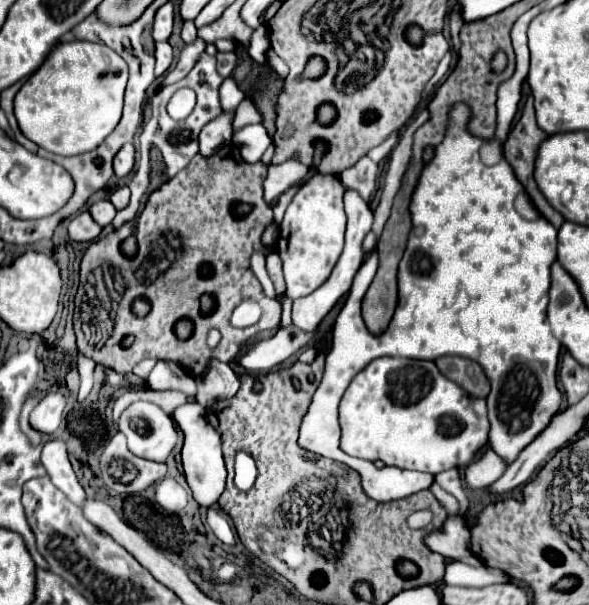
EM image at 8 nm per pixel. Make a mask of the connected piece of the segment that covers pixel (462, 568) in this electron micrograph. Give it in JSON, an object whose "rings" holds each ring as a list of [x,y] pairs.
{"rings":[[[451,561],[445,571],[445,583],[449,585],[463,585],[463,587],[485,587],[497,583],[509,582],[509,576],[499,570],[491,569],[487,565],[473,567],[461,561]]]}

